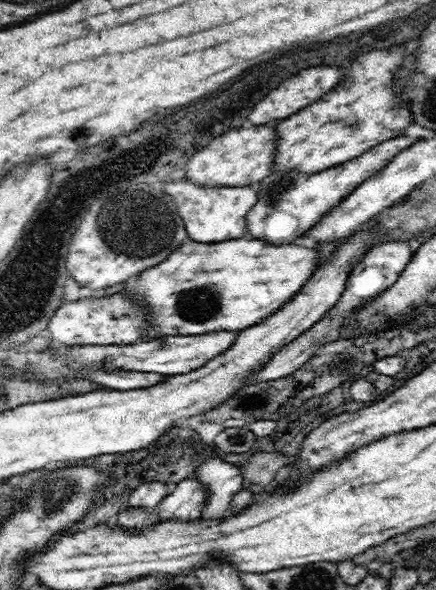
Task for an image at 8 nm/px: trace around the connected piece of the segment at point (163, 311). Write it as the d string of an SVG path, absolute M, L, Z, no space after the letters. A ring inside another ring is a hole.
M235 239L235 241L221 241L213 245L203 245L195 241L187 241L181 245L181 249L175 249L169 259L165 259L161 265L147 269L145 273L135 279L135 285L123 285L123 291L133 291L135 295L141 295L147 299L151 315L149 323L157 329L157 333L163 335L201 335L211 331L243 331L257 325L267 319L267 315L275 313L279 307L283 307L289 299L293 299L299 289L307 283L307 279L319 265L319 251L321 248L301 247L289 243L289 245L271 245L263 239Z

